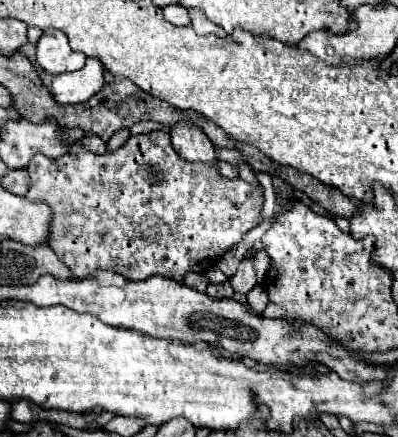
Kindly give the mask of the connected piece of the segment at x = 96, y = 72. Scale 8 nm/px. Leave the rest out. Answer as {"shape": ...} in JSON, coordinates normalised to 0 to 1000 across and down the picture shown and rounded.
{"shape":[[[224,130],[209,158],[138,172],[128,190],[128,208],[143,236],[188,240],[188,236],[214,236],[219,227],[229,227],[229,217],[249,213],[259,195],[264,195],[259,144],[249,135]]]}

